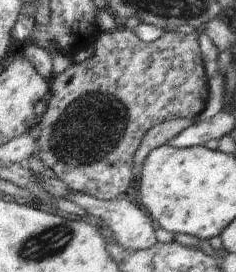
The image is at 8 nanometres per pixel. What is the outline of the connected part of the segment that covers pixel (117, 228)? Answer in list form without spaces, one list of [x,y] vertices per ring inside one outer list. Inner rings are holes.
[[[70,189],[69,200],[84,209],[88,215],[93,215],[108,222],[108,227],[112,230],[114,240],[122,245],[123,248],[132,252],[144,251],[153,248],[158,243],[156,222],[148,214],[144,214],[144,210],[140,206],[132,204],[124,196],[112,201],[104,201]]]

